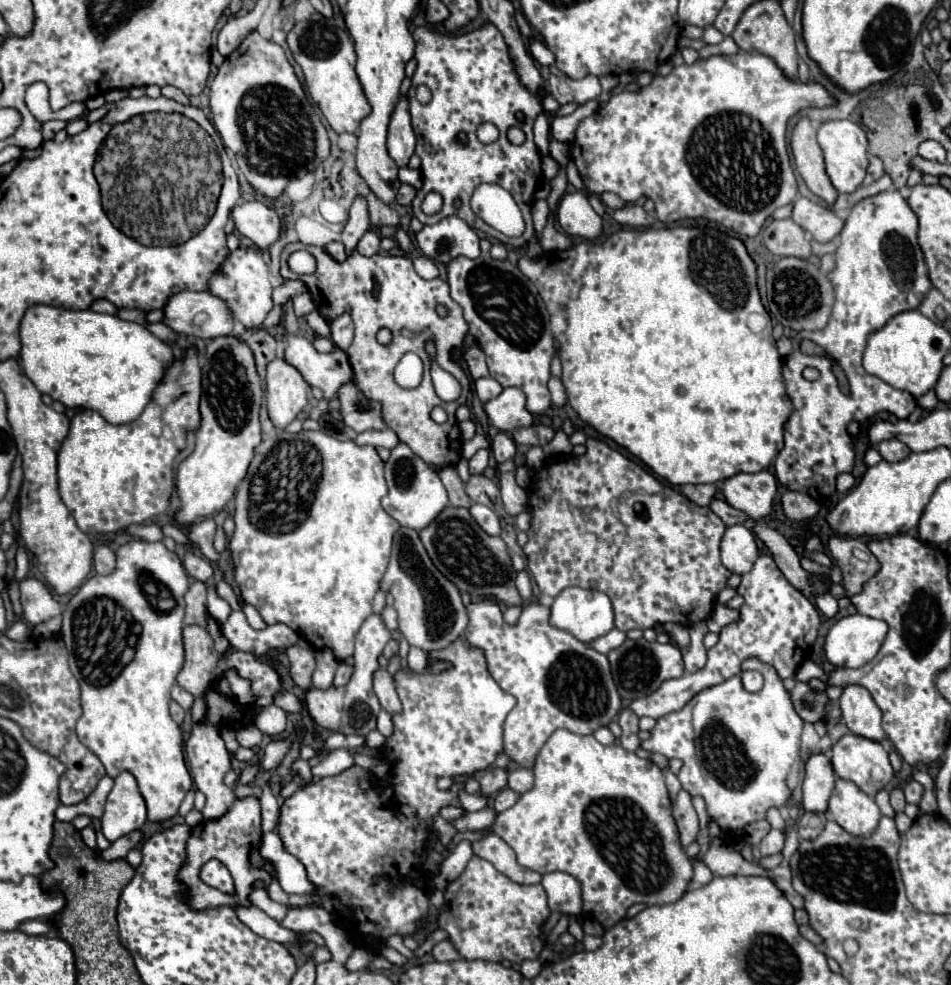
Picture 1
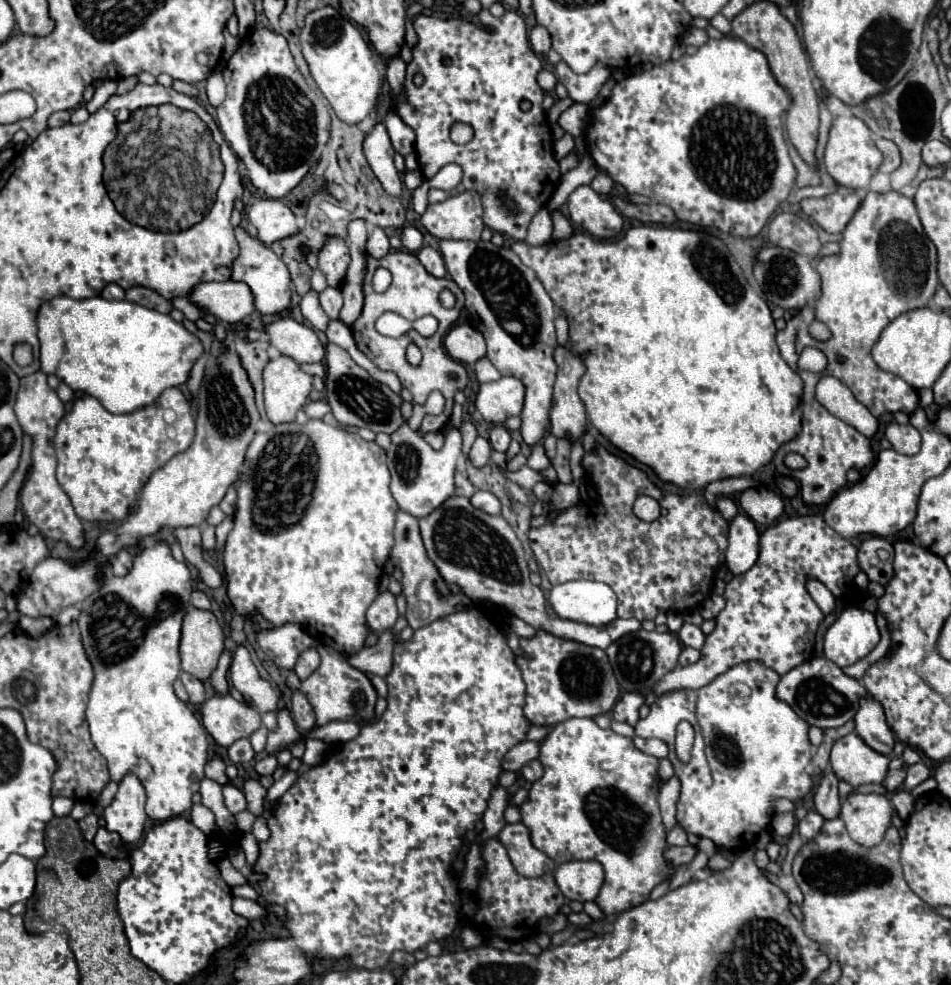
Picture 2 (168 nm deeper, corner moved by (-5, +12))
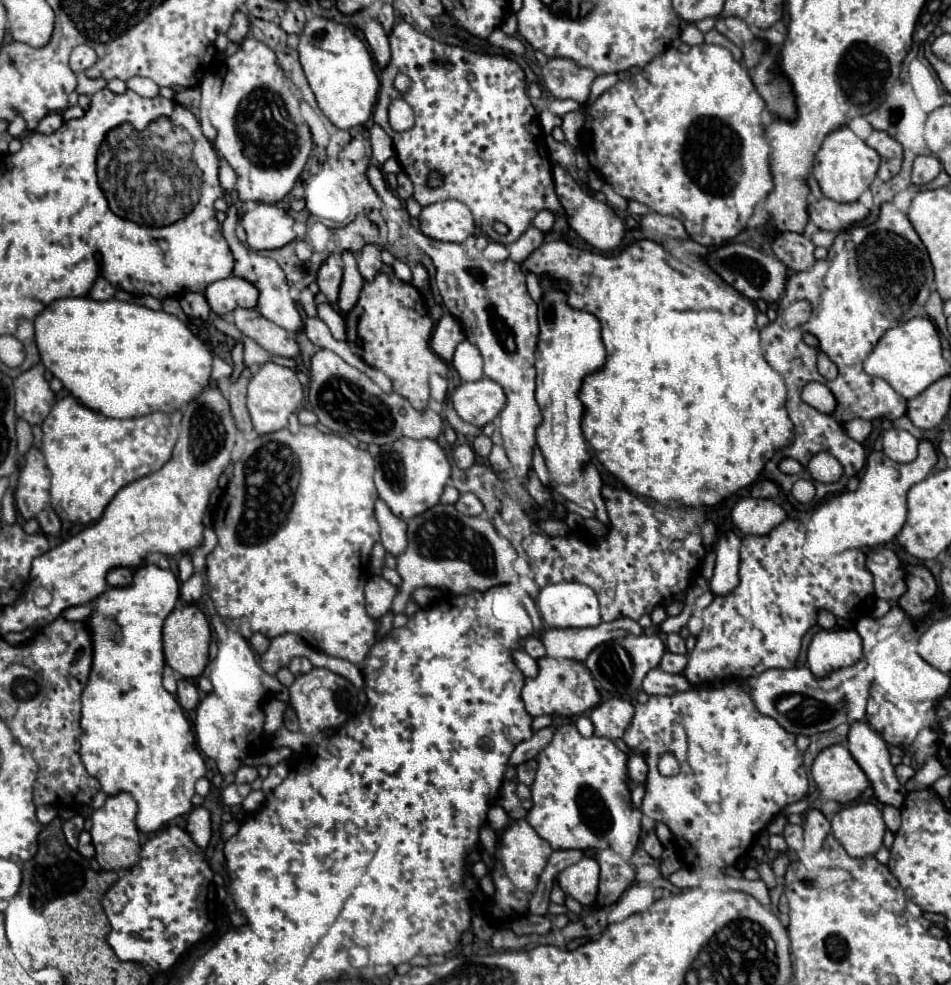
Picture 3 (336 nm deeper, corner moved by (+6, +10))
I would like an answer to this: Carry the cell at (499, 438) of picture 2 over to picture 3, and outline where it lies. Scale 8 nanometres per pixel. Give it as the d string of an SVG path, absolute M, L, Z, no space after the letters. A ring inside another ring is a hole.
M480 434L480 436L476 436L476 438L474 438L474 442L472 442L472 448L474 448L474 452L476 452L478 456L482 456L482 458L488 458L488 454L490 454L490 450L492 450L492 440L490 440L488 436Z

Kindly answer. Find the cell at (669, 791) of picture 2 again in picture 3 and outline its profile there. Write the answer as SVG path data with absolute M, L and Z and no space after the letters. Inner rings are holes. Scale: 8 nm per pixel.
M654 828L648 830L648 834L644 836L644 840L642 840L642 848L644 848L650 856L660 858L660 854L662 854L662 844L660 844L660 840L658 840Z

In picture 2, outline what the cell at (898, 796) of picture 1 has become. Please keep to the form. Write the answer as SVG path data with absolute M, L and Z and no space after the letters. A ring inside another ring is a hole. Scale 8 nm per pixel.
M899 788L899 790L891 796L891 804L895 806L899 818L901 818L901 820L907 820L907 816L914 810L915 799L907 790Z

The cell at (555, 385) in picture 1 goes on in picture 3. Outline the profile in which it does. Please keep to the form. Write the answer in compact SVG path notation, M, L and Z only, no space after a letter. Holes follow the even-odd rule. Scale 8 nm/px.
M548 286L544 288L544 298L538 304L538 322L540 340L536 350L536 402L542 410L544 420L536 428L535 447L542 450L550 481L556 480L552 491L560 494L566 501L576 503L595 517L595 505L588 498L586 489L580 487L578 495L576 486L580 480L580 468L590 458L580 428L584 406L578 400L578 390L582 378L602 368L606 360L606 350L600 338L600 322L588 312L572 310L566 304L566 294Z

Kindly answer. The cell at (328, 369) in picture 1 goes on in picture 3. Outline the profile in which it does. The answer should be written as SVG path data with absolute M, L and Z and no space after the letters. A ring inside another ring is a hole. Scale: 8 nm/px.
M236 308L234 324L244 336L256 340L270 354L280 354L280 356L288 356L288 358L296 358L300 354L296 336L292 332L276 326L274 322L266 320L256 310Z

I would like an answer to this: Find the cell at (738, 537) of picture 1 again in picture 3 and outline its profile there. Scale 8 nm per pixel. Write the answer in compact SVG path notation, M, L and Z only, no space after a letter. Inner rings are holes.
M728 530L718 540L716 568L710 580L710 588L716 596L728 594L738 586L738 564L740 564L740 538L736 532Z

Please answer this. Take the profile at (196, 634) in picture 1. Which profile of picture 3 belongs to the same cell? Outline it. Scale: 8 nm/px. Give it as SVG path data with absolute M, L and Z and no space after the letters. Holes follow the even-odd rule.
M184 606L174 610L164 622L164 658L166 664L184 678L200 678L208 664L208 646L210 646L210 624L206 614L198 606Z

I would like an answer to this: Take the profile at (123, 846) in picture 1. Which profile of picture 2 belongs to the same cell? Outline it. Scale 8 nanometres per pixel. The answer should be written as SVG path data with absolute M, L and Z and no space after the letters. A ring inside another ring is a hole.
M99 828L97 834L95 834L95 840L93 840L95 848L101 852L101 854L109 854L109 850L117 848L121 844L121 838L115 834L115 832L109 832L105 828Z

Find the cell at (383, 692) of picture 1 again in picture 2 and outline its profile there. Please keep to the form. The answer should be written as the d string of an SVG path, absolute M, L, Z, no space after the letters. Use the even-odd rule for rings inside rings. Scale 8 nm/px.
M387 630L379 636L375 646L365 647L361 652L353 654L349 658L349 664L361 672L387 676L387 672L391 670L391 660L393 660L393 644L395 644L393 632Z

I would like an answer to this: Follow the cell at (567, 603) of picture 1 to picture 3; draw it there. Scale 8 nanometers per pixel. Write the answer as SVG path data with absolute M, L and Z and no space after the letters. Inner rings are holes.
M548 584L540 590L536 604L548 628L586 628L602 622L596 592L586 584Z

